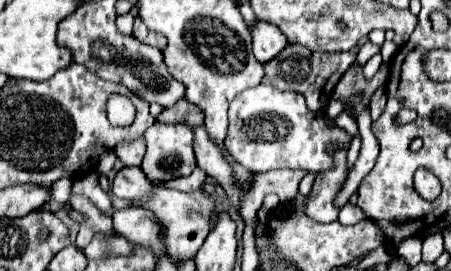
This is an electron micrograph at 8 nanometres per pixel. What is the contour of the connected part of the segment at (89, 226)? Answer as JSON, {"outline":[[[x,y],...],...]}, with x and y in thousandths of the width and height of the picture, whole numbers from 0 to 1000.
{"outline":[[[160,731],[155,738],[160,768],[173,775],[186,797],[186,827],[177,827],[177,856],[169,871],[169,908],[177,923],[186,923],[213,863],[231,863],[231,871],[266,871],[253,841],[248,841],[248,804],[231,797],[213,760],[204,760],[204,745],[195,745],[191,731]]]}

